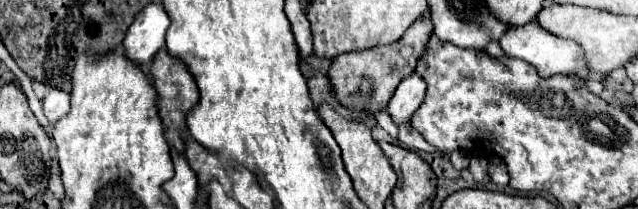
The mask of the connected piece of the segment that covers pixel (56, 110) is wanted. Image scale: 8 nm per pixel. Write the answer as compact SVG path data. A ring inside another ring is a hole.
M51 88L43 100L43 110L49 122L57 122L69 112L69 94L59 88Z

